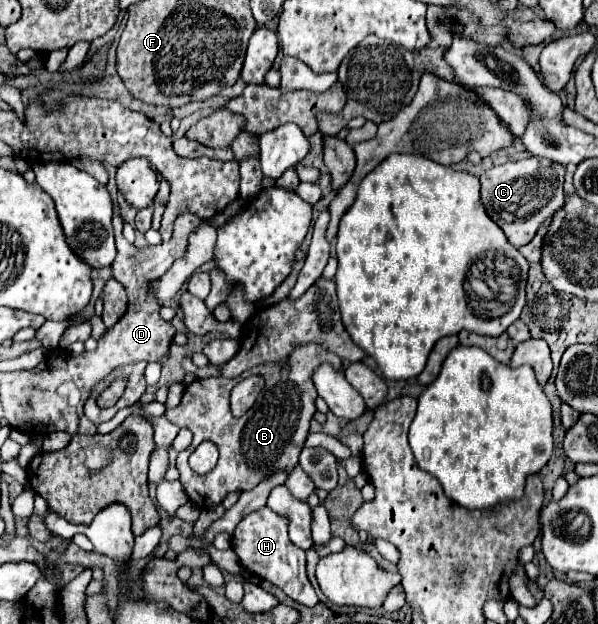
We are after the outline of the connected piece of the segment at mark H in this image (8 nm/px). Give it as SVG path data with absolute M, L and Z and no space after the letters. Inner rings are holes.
M261 508L249 516L245 516L231 538L233 550L239 558L239 562L243 564L243 568L251 574L257 574L273 584L277 584L279 588L283 588L283 592L305 604L305 606L315 606L317 594L307 578L307 570L305 570L305 550L301 550L299 546L293 546L289 536L287 536L287 516L279 516L277 512L271 512L269 508Z

